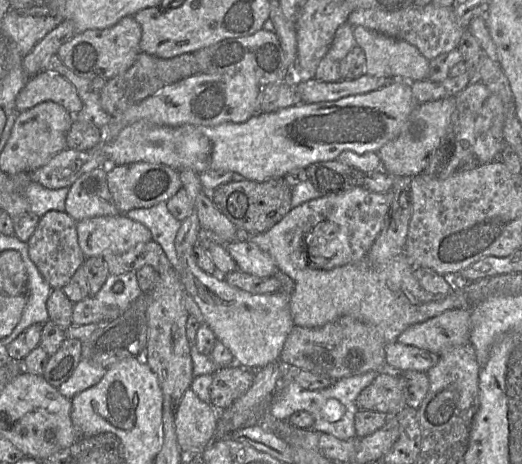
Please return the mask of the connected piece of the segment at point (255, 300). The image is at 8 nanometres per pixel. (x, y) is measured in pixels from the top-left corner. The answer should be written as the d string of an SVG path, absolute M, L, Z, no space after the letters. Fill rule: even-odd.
M182 170L180 178L193 206L191 213L182 221L175 238L178 274L183 287L199 306L205 323L214 332L216 338L231 352L233 361L240 367L251 370L262 369L279 359L285 340L295 326L290 311L290 293L251 294L229 285L218 273L209 274L197 265L193 248L199 242L201 226L195 201L203 187L200 175L191 170Z

